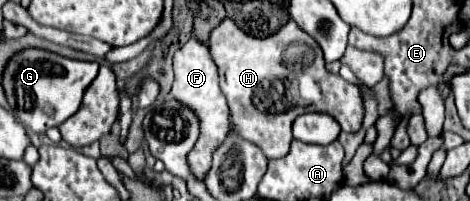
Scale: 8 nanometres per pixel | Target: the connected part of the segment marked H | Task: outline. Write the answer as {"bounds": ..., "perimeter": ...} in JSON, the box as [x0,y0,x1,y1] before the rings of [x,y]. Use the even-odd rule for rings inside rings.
{"bounds":[208,18,364,158],"perimeter":[[[226,18],[212,30],[208,44],[220,72],[220,88],[230,106],[234,132],[258,144],[268,158],[288,154],[292,122],[304,112],[326,112],[346,132],[362,126],[364,106],[358,88],[326,70],[322,48],[294,20],[272,36],[254,38]]]}

